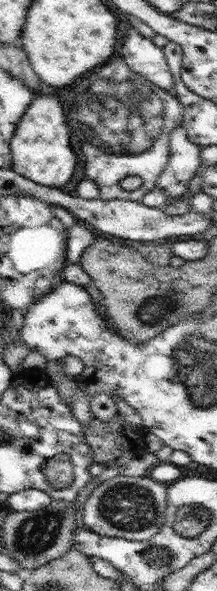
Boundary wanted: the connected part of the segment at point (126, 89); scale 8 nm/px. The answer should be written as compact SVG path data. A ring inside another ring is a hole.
M120 55L108 59L106 64L82 75L82 81L74 85L74 109L66 109L66 122L73 129L74 137L82 142L84 175L98 185L100 198L104 200L141 201L148 191L156 188L158 177L167 166L170 156L169 140L172 131L181 125L182 105L174 92L167 92L135 73ZM127 175L138 175L143 180L139 189L124 190L119 181Z

